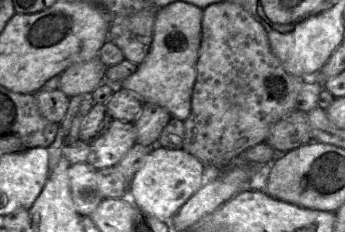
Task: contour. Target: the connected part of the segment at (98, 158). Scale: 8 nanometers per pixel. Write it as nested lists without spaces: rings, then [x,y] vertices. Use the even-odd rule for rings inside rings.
[[[113,119],[106,131],[90,144],[87,162],[98,170],[115,166],[136,142],[134,122]]]

